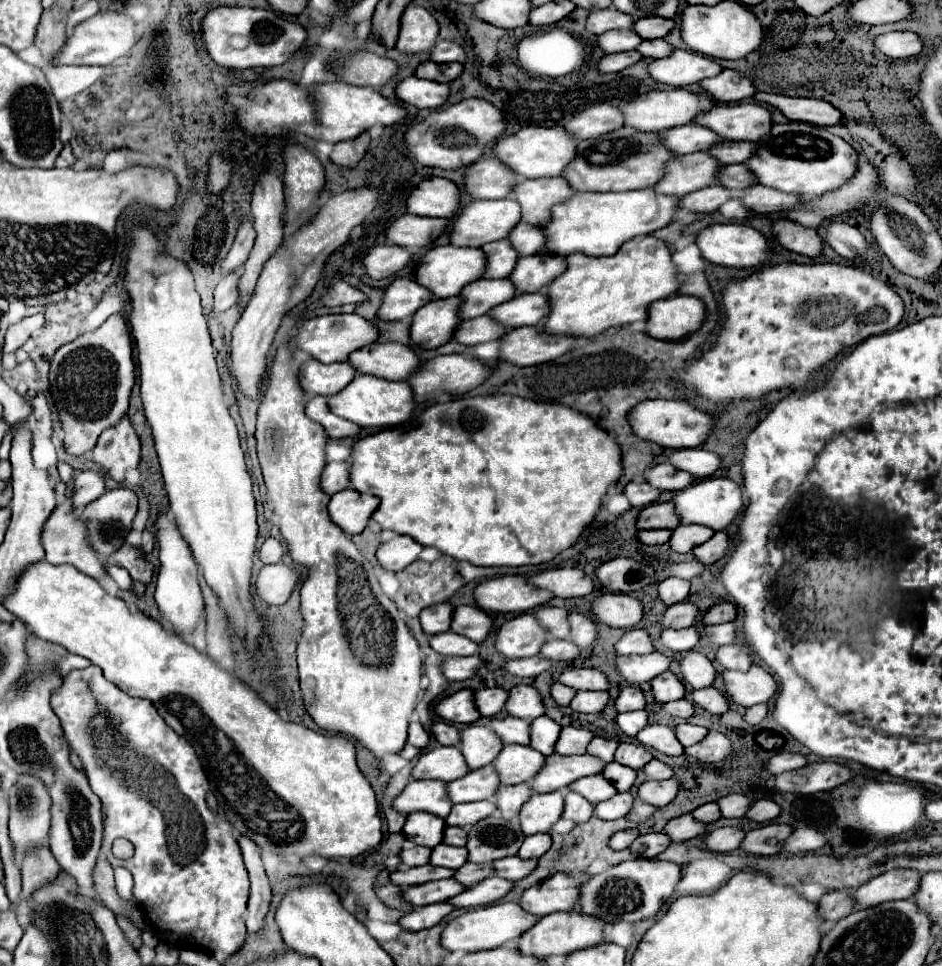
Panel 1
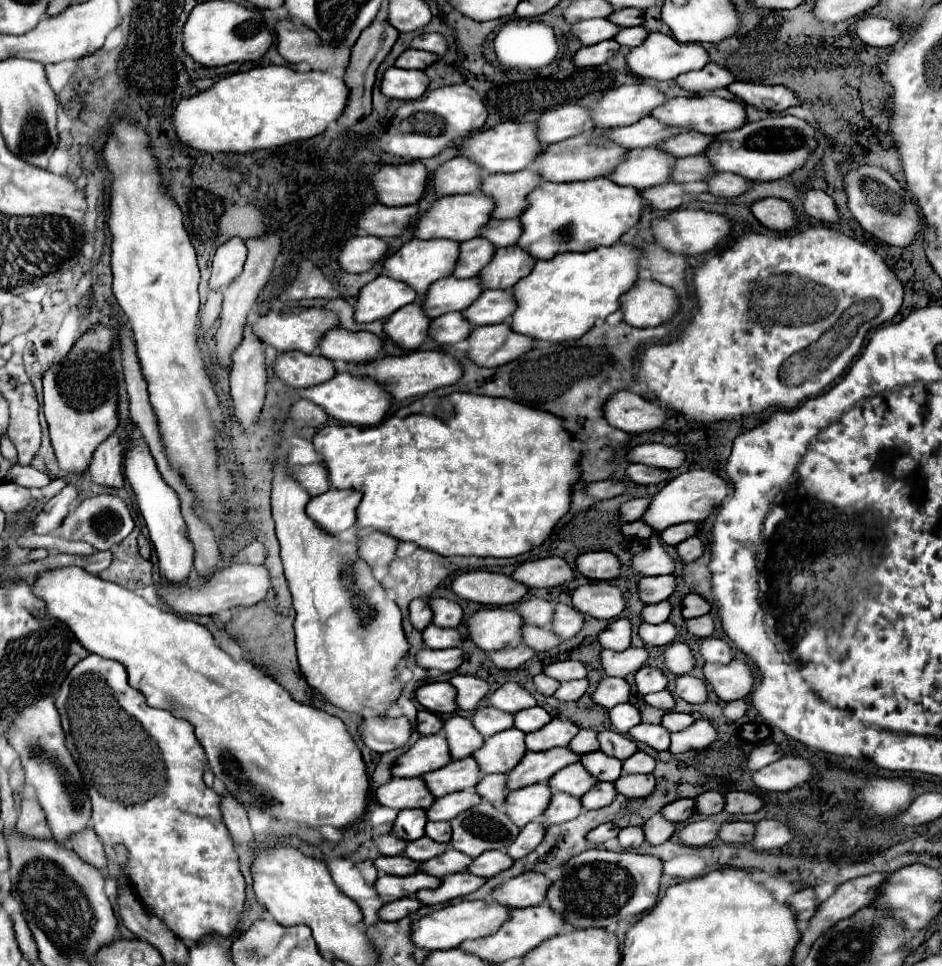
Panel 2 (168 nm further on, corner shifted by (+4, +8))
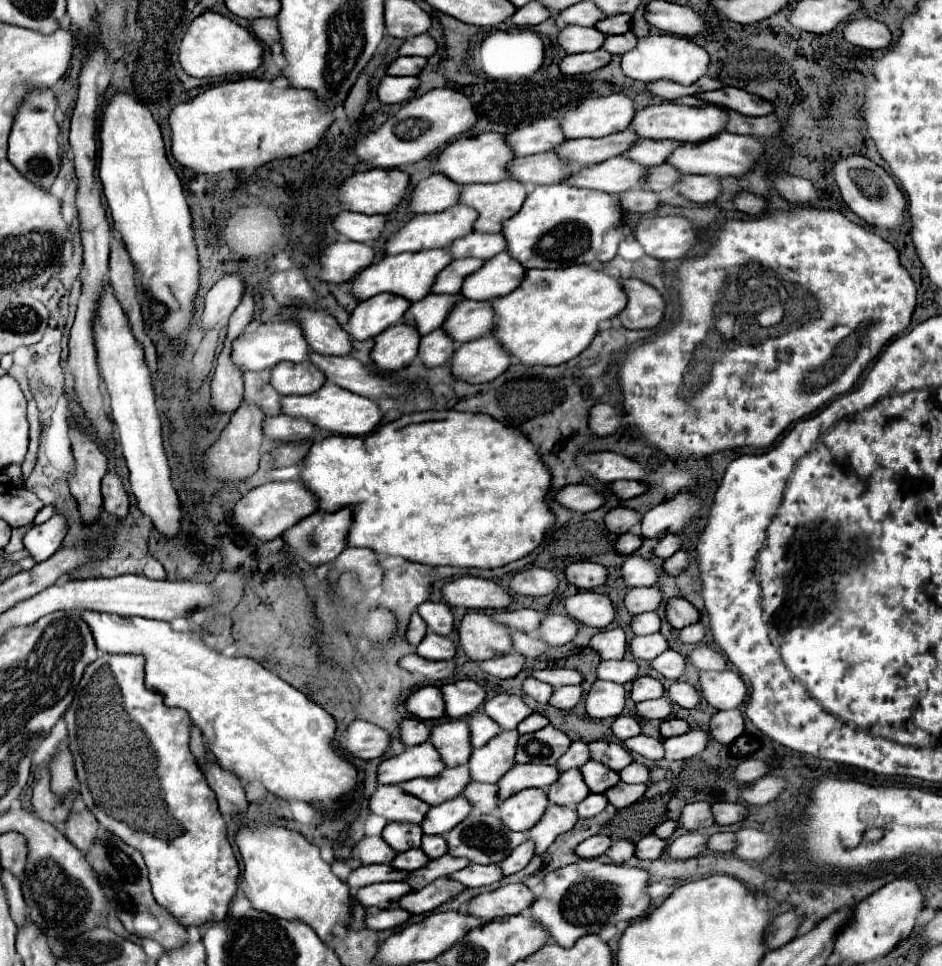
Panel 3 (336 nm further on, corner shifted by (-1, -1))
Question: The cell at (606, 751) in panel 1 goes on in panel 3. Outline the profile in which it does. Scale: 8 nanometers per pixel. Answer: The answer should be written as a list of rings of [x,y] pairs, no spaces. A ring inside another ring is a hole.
[[[572,742],[570,748],[566,750],[566,754],[560,756],[560,760],[556,762],[556,768],[560,772],[566,772],[570,768],[580,768],[586,760],[590,760],[588,744],[584,744],[584,742]]]

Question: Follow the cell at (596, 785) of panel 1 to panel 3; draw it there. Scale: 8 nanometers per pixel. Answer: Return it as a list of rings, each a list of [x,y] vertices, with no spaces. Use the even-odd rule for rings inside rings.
[[[566,770],[562,776],[548,788],[548,800],[552,804],[562,804],[562,806],[576,806],[590,794],[588,786],[584,784],[584,778],[580,770]]]

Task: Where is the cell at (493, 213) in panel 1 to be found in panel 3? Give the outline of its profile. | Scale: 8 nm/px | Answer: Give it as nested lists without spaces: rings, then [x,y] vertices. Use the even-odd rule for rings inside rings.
[[[456,204],[450,206],[444,212],[438,214],[420,214],[414,216],[412,220],[408,220],[400,230],[396,230],[388,240],[386,240],[386,254],[400,254],[400,252],[420,252],[420,250],[428,250],[428,244],[432,244],[432,248],[446,248],[450,246],[456,238],[462,238],[466,234],[470,234],[474,228],[474,220],[476,220],[476,210],[472,210],[470,206],[464,204]]]

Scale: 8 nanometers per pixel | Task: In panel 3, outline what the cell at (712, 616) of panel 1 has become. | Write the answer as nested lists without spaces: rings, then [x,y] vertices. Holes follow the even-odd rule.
[[[670,598],[666,604],[666,620],[672,628],[684,628],[698,622],[698,610],[684,598]]]

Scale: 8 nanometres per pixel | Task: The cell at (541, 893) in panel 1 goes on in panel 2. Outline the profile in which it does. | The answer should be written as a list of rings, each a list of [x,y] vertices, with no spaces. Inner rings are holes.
[[[523,873],[519,877],[509,879],[507,883],[495,889],[495,897],[499,903],[507,907],[533,907],[541,905],[547,899],[547,889],[551,887],[551,879],[541,873]]]

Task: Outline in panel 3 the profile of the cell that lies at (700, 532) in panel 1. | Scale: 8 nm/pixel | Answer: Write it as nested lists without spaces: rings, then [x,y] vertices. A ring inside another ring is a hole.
[[[668,534],[668,536],[664,536],[662,540],[658,540],[658,544],[654,546],[654,556],[658,556],[660,560],[666,560],[666,558],[670,558],[676,550],[680,550],[680,538],[676,536],[676,534]]]

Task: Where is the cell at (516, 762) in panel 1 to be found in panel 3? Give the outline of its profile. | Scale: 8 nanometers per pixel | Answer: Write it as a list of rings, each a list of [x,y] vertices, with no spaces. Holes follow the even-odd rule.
[[[502,732],[482,748],[472,750],[468,768],[470,776],[476,782],[498,782],[512,766],[514,766],[514,752],[516,752],[518,732]]]

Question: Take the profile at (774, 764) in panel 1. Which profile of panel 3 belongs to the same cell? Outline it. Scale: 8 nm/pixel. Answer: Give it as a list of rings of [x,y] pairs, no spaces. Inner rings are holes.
[[[748,758],[748,760],[744,760],[744,762],[740,762],[740,764],[736,766],[734,778],[736,778],[740,784],[750,784],[750,782],[756,782],[758,778],[762,778],[762,776],[766,774],[766,770],[768,770],[768,766],[766,766],[764,762]]]

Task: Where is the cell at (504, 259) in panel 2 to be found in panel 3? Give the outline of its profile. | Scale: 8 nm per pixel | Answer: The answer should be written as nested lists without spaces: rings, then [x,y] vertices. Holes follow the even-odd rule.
[[[502,252],[484,262],[480,270],[472,272],[472,276],[464,280],[460,294],[470,300],[494,300],[510,294],[522,282],[522,278],[524,268],[510,258],[510,254]]]

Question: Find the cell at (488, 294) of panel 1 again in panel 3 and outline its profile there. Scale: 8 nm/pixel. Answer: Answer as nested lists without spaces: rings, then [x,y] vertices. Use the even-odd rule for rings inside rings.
[[[428,294],[426,298],[412,302],[410,308],[404,314],[404,324],[414,326],[420,336],[440,328],[440,324],[446,320],[446,314],[452,310],[452,306],[462,300],[460,294],[448,296],[448,294]]]

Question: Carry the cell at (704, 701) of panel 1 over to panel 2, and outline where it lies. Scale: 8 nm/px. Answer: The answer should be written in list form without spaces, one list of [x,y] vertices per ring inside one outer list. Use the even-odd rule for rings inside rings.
[[[681,675],[675,685],[675,695],[689,701],[689,703],[705,703],[707,701],[707,685],[705,681],[691,677],[691,675]]]

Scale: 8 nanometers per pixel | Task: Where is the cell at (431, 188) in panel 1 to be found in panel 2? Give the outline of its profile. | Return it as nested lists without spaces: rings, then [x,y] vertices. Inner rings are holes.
[[[423,163],[407,165],[385,165],[373,175],[377,199],[383,205],[411,205],[417,203],[429,185],[429,171]]]

